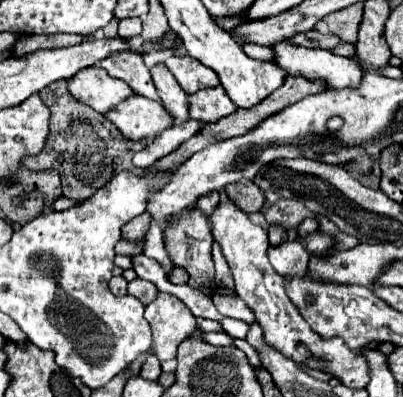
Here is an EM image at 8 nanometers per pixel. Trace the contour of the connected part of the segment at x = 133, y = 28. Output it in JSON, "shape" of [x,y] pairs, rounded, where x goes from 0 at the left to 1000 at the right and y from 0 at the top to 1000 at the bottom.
{"shape":[[[347,45],[298,50],[298,71],[293,71],[298,96],[328,96],[328,91],[342,91],[347,81],[352,81],[352,50]]]}

